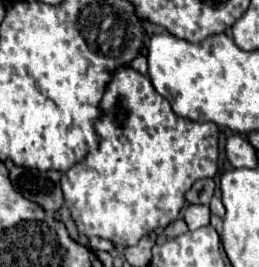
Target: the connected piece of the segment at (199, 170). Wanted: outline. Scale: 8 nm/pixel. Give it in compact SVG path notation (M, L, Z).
M127 66L111 74L99 108L101 116L95 122L95 130L101 136L99 148L61 174L63 202L83 236L99 236L115 246L133 246L147 232L163 230L179 216L185 204L185 192L193 180L213 178L217 174L219 128L213 122L195 122L177 116L171 104L153 88L151 80Z

